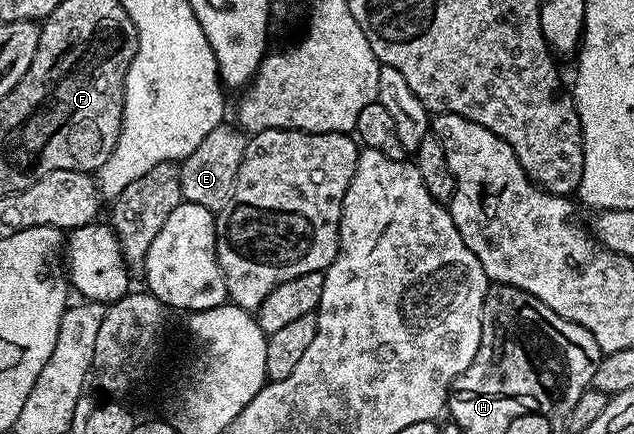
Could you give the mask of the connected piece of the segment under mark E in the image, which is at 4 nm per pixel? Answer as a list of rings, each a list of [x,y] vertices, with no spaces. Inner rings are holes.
[[[221,125],[214,129],[214,133],[209,133],[179,164],[180,168],[180,193],[185,203],[202,205],[210,209],[213,213],[219,213],[228,203],[232,195],[232,186],[236,184],[238,169],[244,160],[244,154],[248,148],[248,139],[243,130],[235,126]]]

